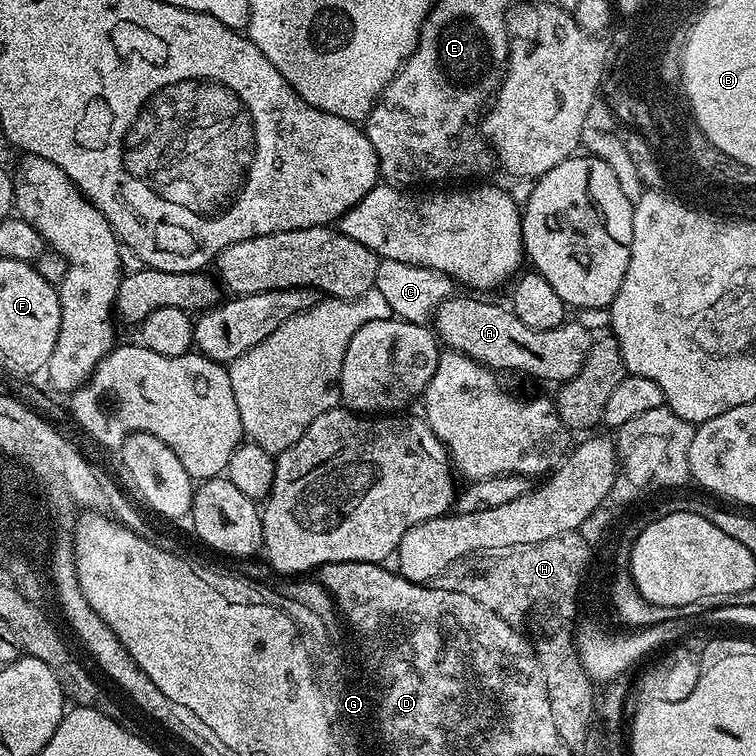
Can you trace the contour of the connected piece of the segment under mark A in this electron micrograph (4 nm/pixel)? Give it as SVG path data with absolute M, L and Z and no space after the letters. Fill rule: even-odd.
M476 294L464 295L468 296L448 296L435 308L434 332L445 349L466 354L490 369L525 372L536 380L563 382L582 370L594 339L593 333L588 333L582 325L565 322L550 330L534 330L534 326L526 326L522 318L515 316L511 307L491 304L484 300L488 298Z

